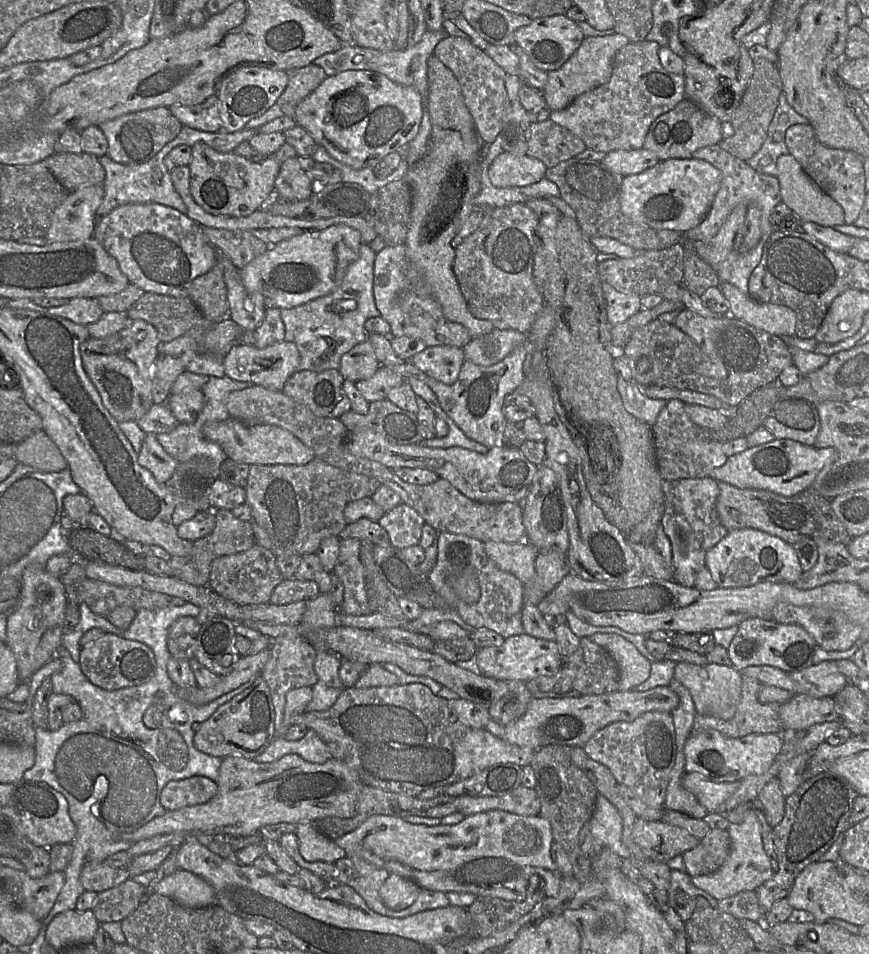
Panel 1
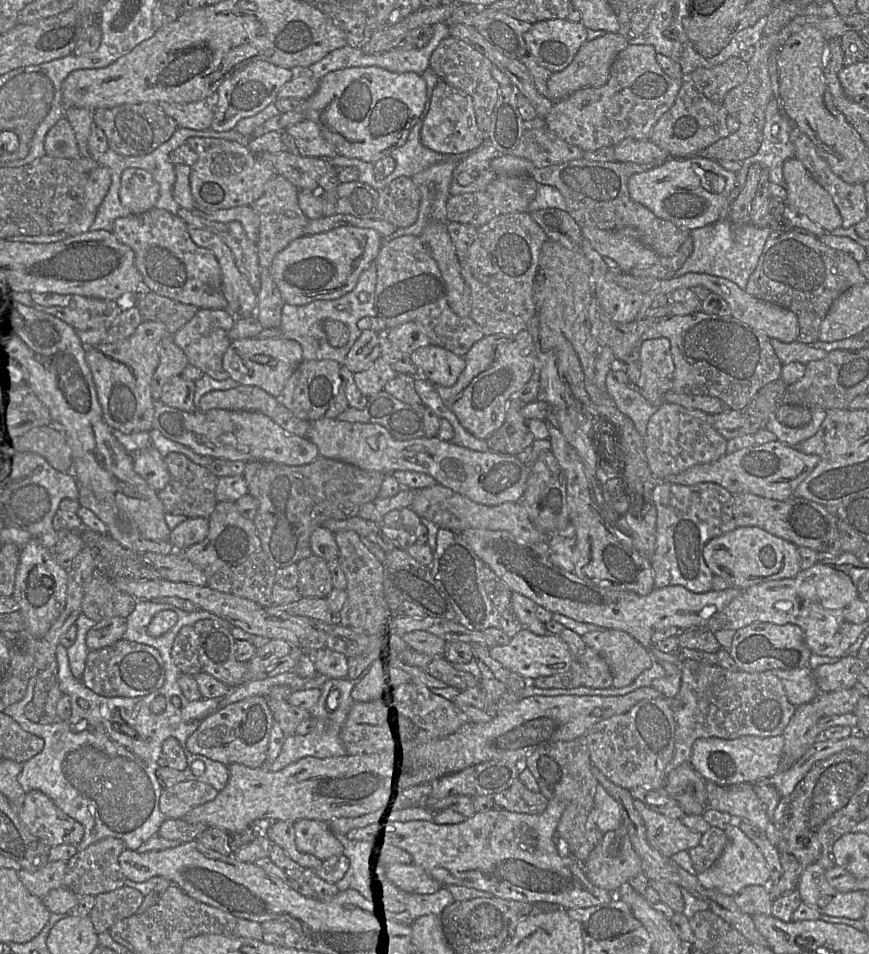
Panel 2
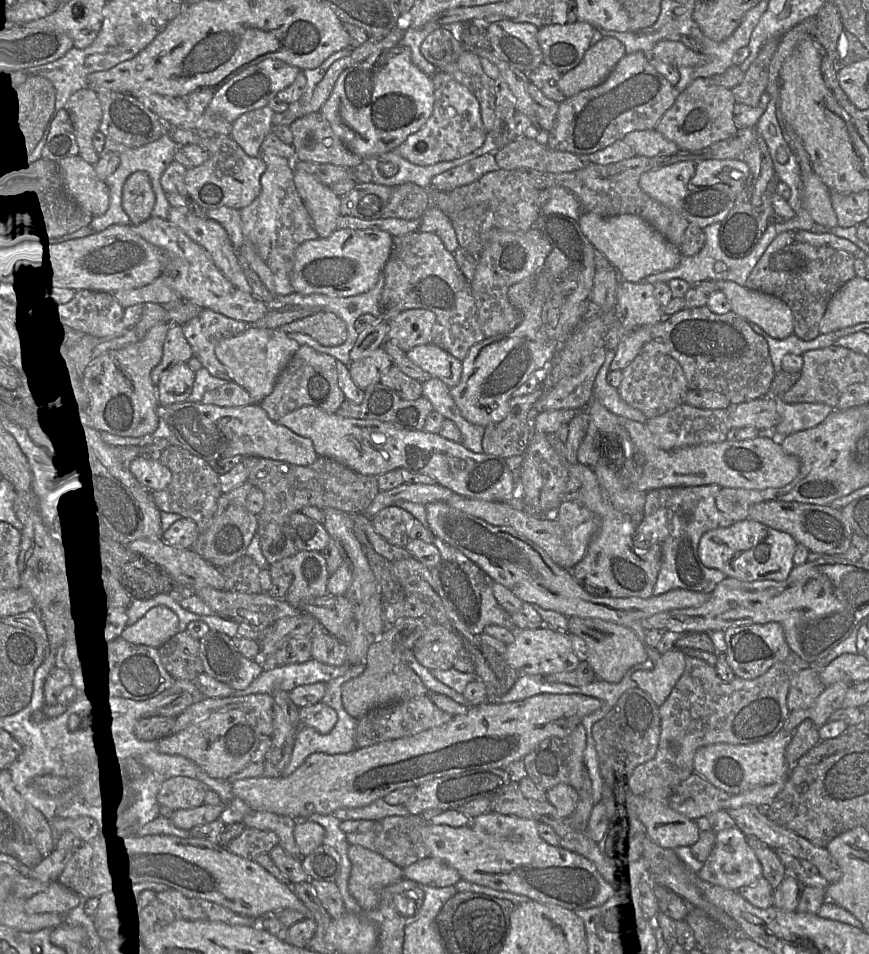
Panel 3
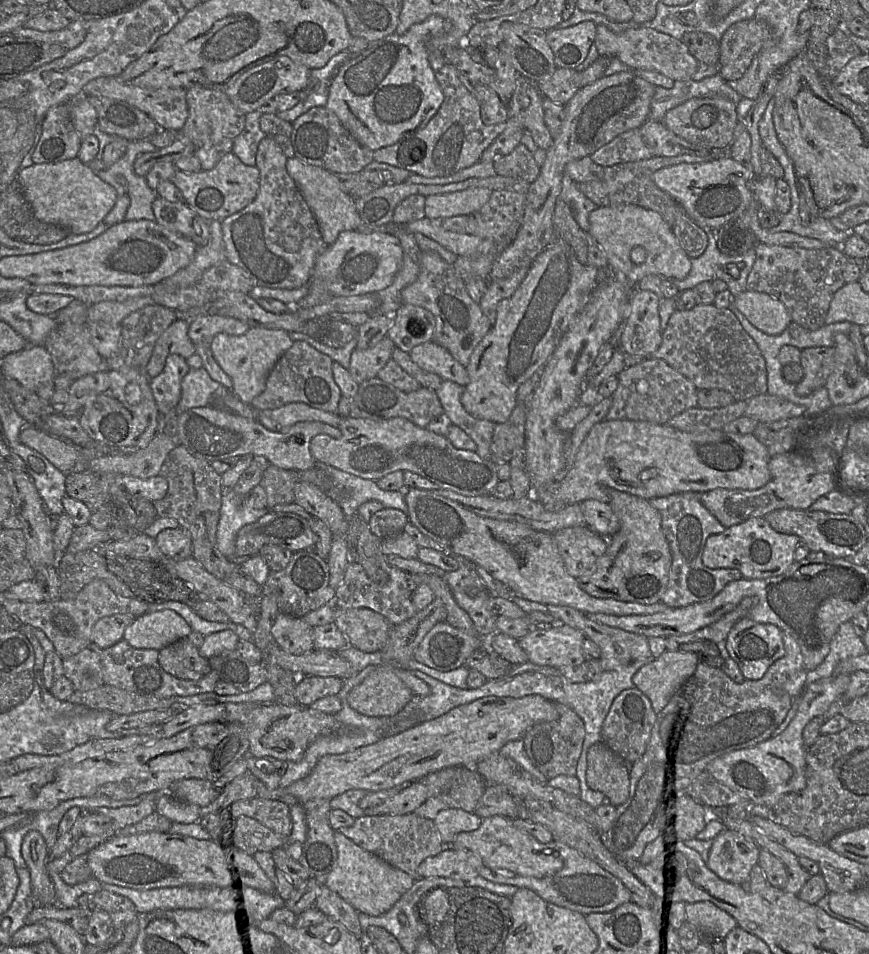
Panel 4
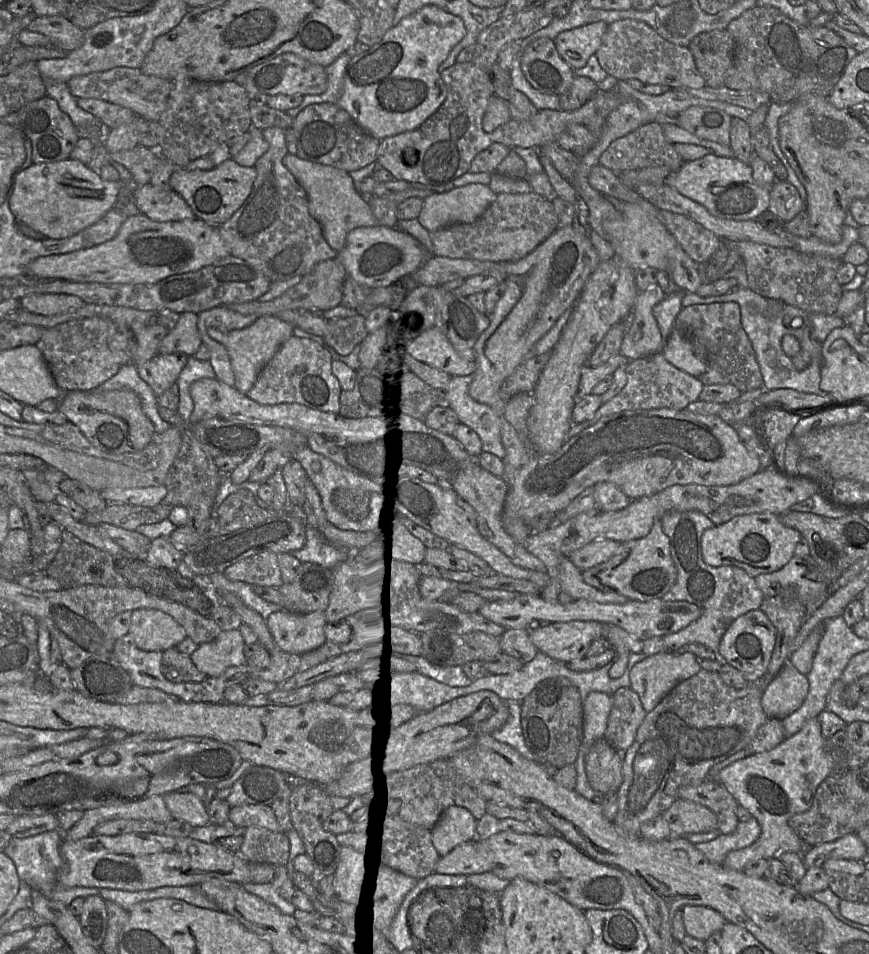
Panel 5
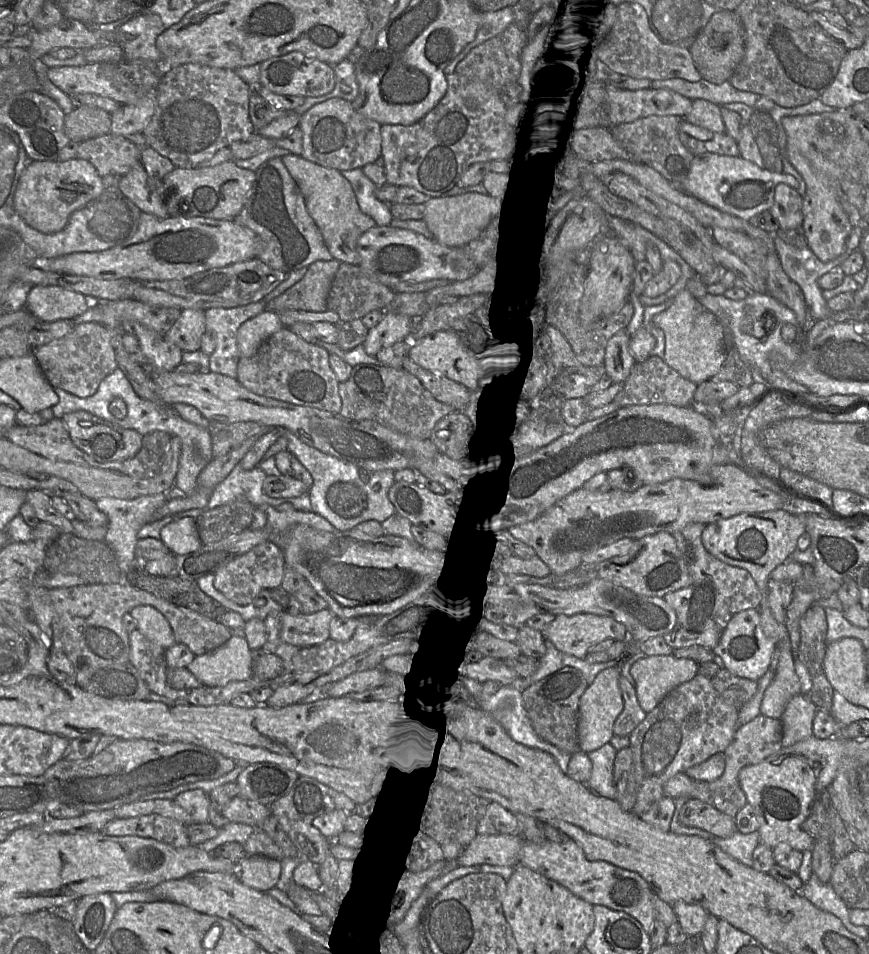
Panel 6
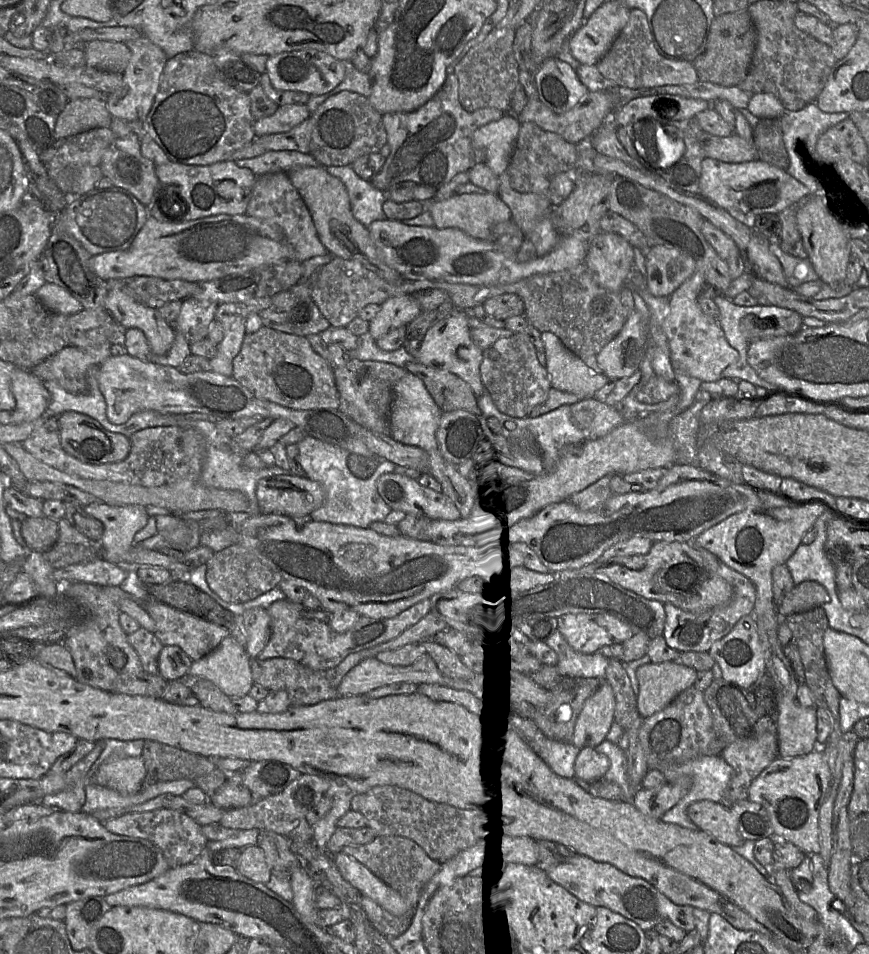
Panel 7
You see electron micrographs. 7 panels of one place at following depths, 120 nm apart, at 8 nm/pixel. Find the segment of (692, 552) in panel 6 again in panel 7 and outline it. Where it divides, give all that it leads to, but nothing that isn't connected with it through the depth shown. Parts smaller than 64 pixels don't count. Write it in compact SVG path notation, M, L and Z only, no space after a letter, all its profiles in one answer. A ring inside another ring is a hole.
M697 548L706 562L706 567L725 579L732 586L732 596L724 604L714 606L702 612L689 612L676 607L672 603L664 603L666 620L662 636L667 645L679 652L707 652L712 644L728 634L737 621L754 612L756 588L745 575L727 566L716 555L704 548Z

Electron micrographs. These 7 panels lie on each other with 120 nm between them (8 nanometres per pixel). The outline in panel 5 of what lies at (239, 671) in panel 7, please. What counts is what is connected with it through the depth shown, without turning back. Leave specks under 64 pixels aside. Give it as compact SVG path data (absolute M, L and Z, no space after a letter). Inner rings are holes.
M238 629L221 631L214 640L198 645L191 660L207 677L216 677L229 667L246 664L244 645Z

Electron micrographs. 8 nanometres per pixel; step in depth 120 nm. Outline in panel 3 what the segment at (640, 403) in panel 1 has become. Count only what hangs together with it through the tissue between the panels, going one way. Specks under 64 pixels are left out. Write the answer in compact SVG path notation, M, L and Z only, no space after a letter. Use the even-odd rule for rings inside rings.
M607 350L605 361L595 378L593 398L597 399L608 411L617 416L639 423L646 423L648 418L640 410L623 401L618 389L611 386L607 381L607 375L610 372L610 365L614 356L615 351Z

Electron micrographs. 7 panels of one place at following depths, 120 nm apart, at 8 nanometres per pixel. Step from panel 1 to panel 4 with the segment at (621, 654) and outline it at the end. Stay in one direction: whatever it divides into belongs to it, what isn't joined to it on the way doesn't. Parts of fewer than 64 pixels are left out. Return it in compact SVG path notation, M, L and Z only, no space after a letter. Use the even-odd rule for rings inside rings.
M548 604L547 609L550 615L559 623L567 624L582 631L586 638L596 643L601 651L600 661L603 671L612 671L629 665L631 662L652 656L647 637L641 634L632 633L620 628L611 627L589 619L585 613L570 607Z

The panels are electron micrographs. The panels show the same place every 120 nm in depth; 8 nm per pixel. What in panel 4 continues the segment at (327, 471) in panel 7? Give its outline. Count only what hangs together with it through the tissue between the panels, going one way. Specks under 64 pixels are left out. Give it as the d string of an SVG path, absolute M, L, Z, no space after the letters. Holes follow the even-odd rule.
M316 461L315 467L324 470L334 480L350 489L350 498L338 504L347 520L358 514L369 523L372 515L383 507L399 509L408 515L404 490L383 490L374 480L364 479L322 462Z

